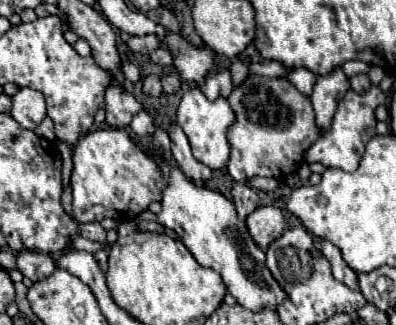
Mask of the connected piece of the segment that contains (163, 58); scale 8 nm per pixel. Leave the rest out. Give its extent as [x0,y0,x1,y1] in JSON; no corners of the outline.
[150,46,172,66]

